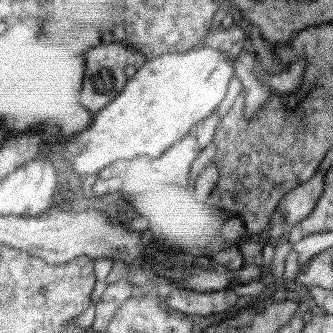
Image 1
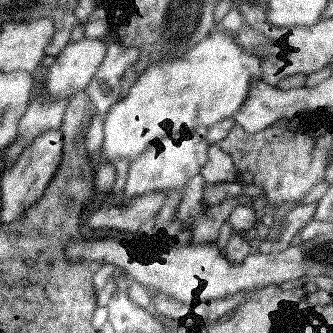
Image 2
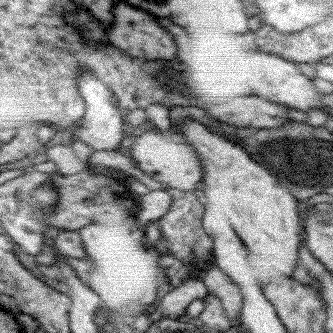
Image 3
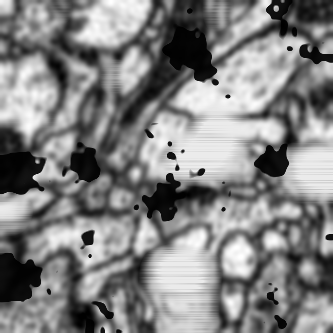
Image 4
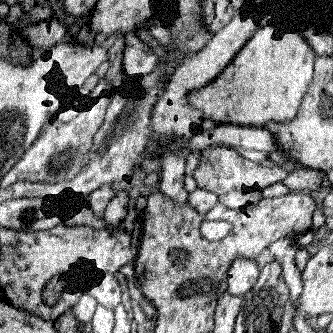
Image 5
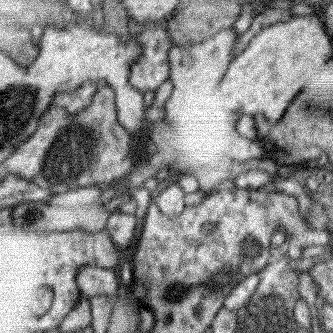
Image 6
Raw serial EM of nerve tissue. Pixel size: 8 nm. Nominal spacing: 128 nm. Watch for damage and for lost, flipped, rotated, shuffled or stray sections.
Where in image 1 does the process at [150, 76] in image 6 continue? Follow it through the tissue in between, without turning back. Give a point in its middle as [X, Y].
[105, 77]

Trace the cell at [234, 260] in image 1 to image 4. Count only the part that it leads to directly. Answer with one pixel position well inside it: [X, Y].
[232, 296]

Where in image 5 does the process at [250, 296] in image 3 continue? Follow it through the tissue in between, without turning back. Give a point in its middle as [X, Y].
[240, 136]

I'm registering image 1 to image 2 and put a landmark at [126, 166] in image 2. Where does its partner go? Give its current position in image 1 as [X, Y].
[133, 161]

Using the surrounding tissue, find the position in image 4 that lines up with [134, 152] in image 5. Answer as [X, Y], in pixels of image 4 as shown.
[135, 159]

